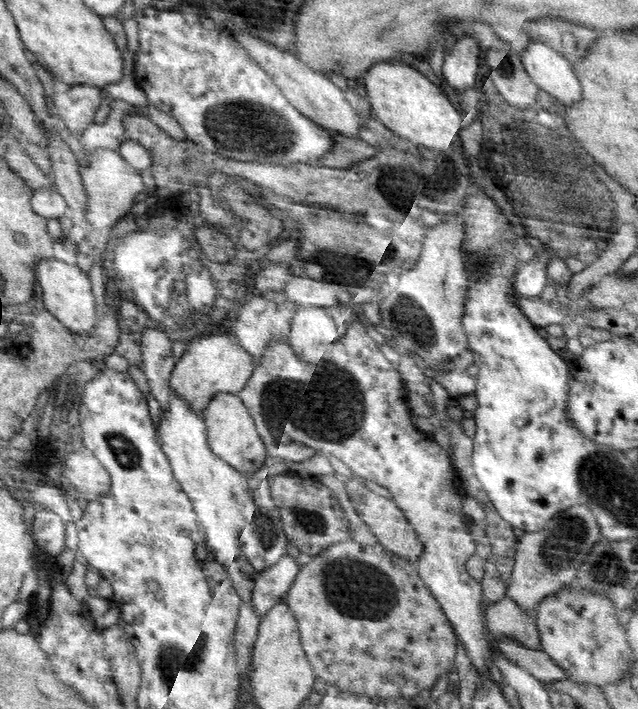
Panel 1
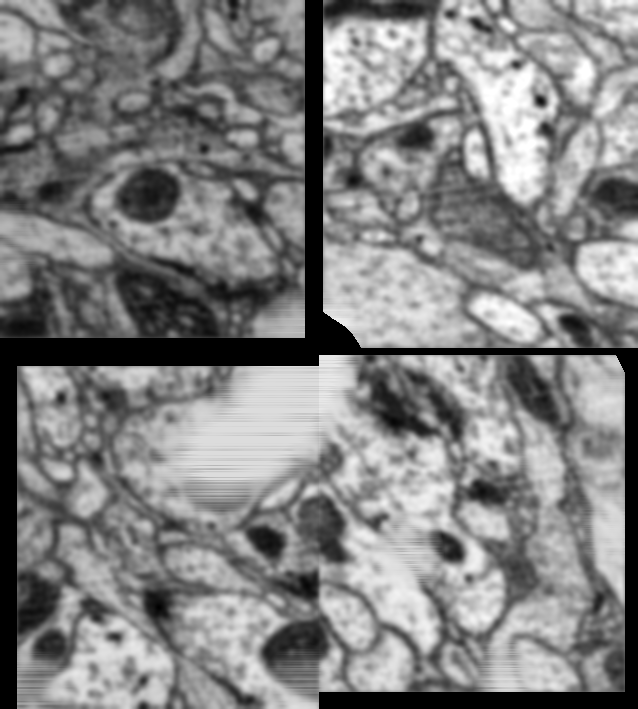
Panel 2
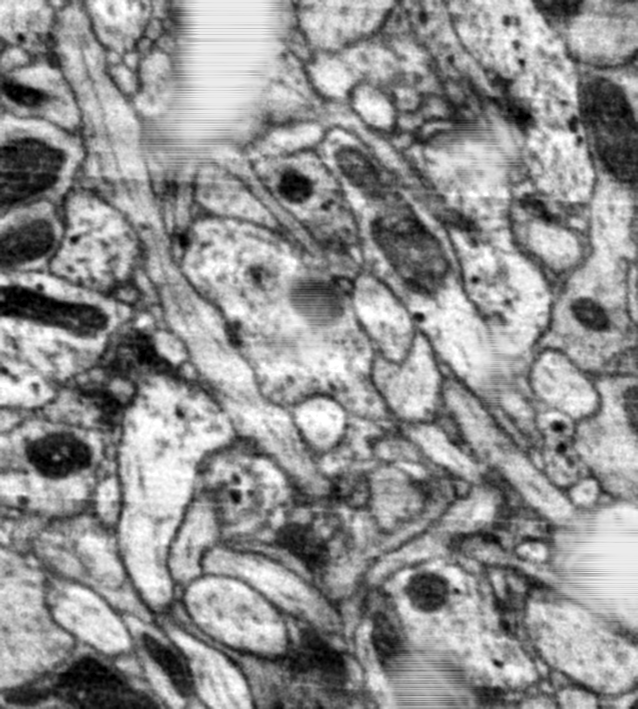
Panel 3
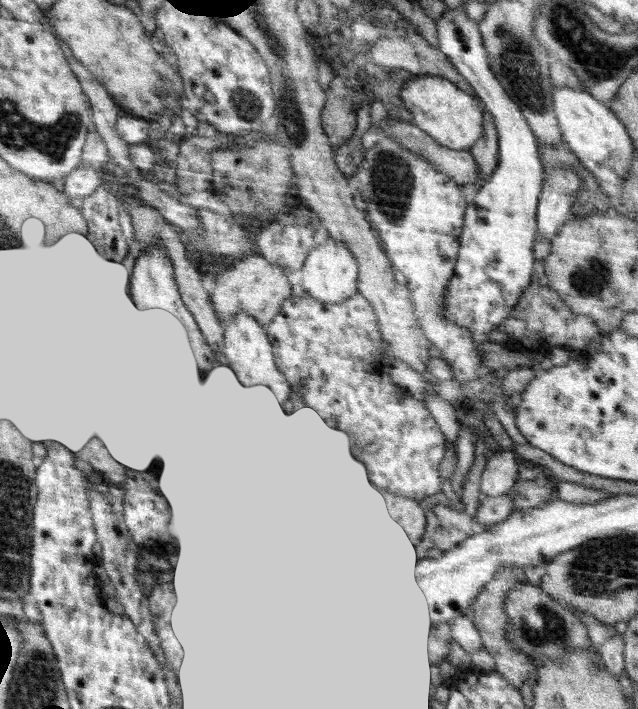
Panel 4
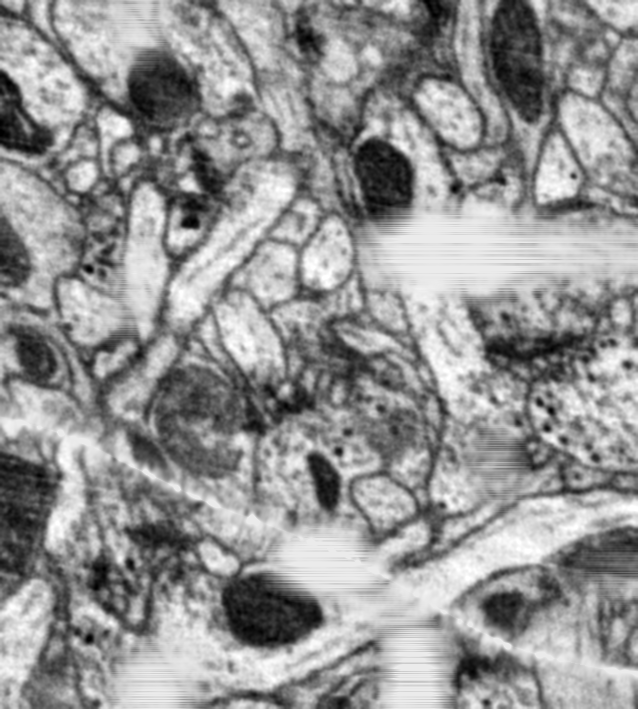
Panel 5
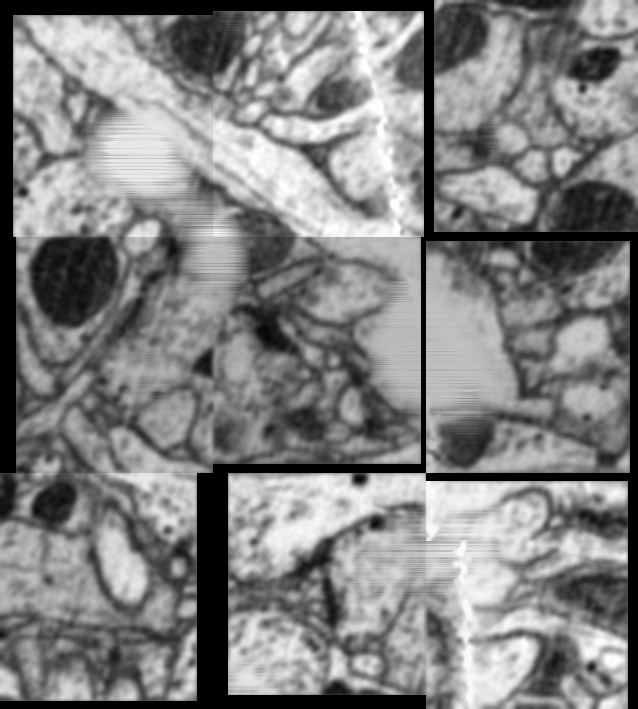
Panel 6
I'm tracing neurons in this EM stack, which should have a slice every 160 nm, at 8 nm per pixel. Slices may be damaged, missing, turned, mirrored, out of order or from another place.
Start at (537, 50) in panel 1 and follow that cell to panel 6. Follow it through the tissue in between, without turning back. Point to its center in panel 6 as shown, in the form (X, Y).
(489, 672)

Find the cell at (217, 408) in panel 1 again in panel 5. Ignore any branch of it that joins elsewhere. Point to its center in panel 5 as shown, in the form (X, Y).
(247, 335)

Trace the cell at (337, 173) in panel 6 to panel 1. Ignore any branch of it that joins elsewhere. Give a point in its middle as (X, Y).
(67, 292)

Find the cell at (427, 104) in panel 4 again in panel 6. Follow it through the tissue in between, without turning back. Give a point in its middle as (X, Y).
(507, 530)

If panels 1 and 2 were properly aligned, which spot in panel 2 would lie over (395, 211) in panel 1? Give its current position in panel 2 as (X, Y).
(626, 174)

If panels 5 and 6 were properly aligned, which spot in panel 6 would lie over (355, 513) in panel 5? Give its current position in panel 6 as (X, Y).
(156, 387)

